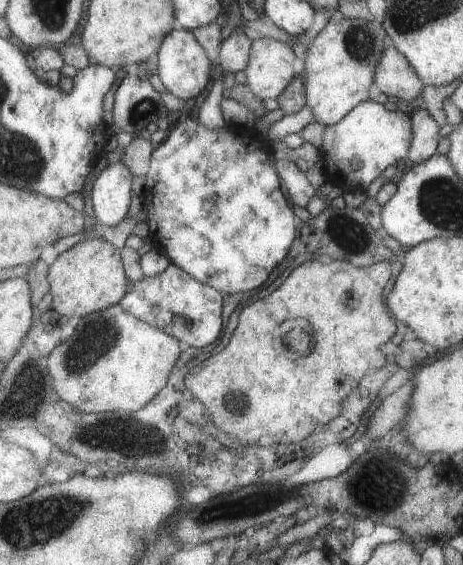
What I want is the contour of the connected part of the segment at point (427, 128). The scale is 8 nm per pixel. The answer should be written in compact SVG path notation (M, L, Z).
M417 109L410 114L412 124L412 141L408 148L407 163L410 165L423 162L435 154L439 140L439 126L426 109Z

